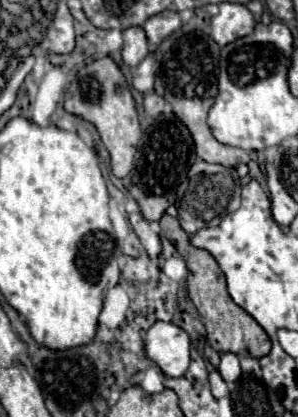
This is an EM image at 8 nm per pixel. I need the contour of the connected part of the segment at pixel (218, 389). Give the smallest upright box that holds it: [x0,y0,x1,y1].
[209,369,229,399]

